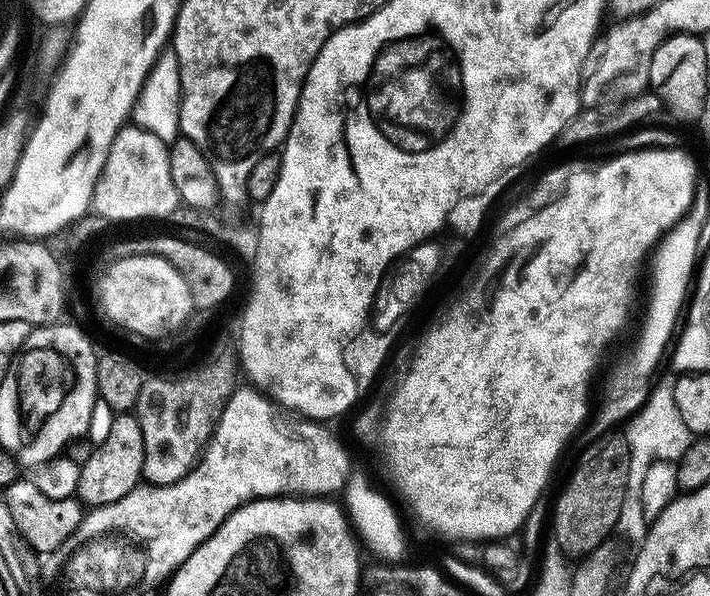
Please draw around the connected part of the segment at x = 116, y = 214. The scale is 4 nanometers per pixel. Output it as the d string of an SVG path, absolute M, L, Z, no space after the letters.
M135 123L120 128L106 154L102 174L92 195L91 211L105 222L111 220L156 220L168 216L182 201L170 178L169 145Z

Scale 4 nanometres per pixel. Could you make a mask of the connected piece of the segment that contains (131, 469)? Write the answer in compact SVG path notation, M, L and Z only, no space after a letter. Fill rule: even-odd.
M120 414L115 417L116 420L108 428L108 437L93 450L88 456L88 461L80 468L80 474L75 477L77 488L75 495L78 497L81 505L89 509L101 508L110 502L118 502L130 490L134 490L137 484L141 483L144 475L144 443L142 442L142 426L138 426L135 415Z

